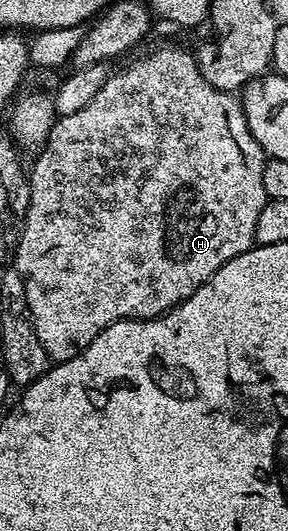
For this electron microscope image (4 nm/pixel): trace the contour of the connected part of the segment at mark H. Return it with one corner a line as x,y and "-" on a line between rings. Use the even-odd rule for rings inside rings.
158,47
132,60
118,72
110,73
103,87
83,108
71,115
63,115
55,122
40,153
42,156
28,171
30,206
24,214
26,224
22,227
16,266
26,283
28,309
36,335
47,351
47,357
54,363
76,357
85,347
92,345
94,338
104,328
116,321
155,319
158,315
165,315
192,297
192,293
196,293
196,289
200,289
200,285
204,285
204,281
208,281
216,269
255,246
256,221
260,221
260,209
264,209
267,200
264,193
264,165
268,156
256,137
252,137
241,102
231,92
216,89
204,81
193,50

